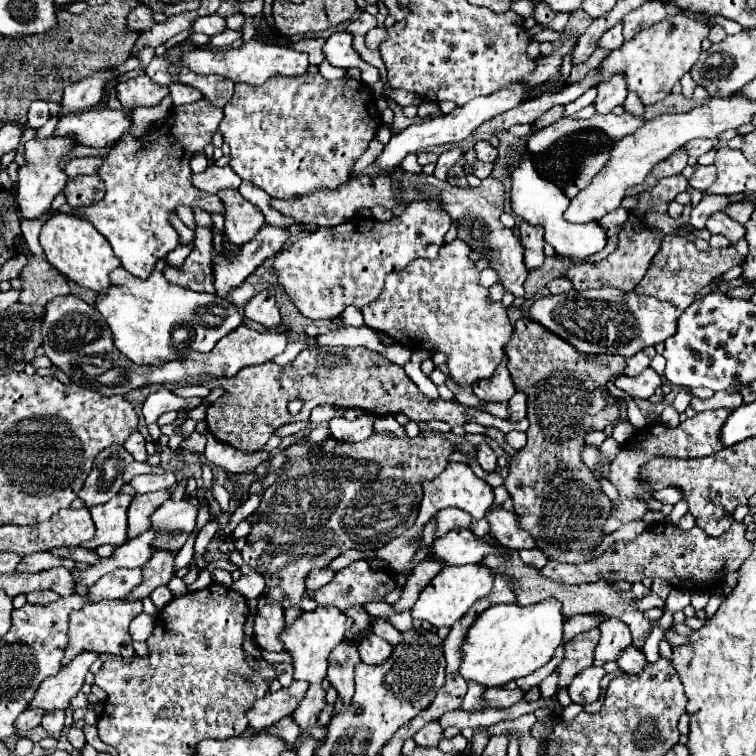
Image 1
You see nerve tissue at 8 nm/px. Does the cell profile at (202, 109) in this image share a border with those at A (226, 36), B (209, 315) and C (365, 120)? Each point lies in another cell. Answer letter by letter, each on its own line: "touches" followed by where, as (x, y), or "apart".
A: apart
B: touches (140, 277)
C: touches (221, 119)

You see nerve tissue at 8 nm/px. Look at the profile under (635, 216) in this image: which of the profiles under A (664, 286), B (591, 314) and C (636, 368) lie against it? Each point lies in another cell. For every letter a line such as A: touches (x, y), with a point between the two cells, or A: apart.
A: touches (652, 258)
B: touches (602, 286)
C: apart

